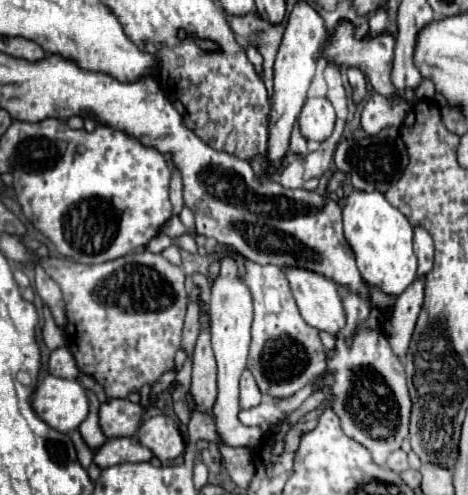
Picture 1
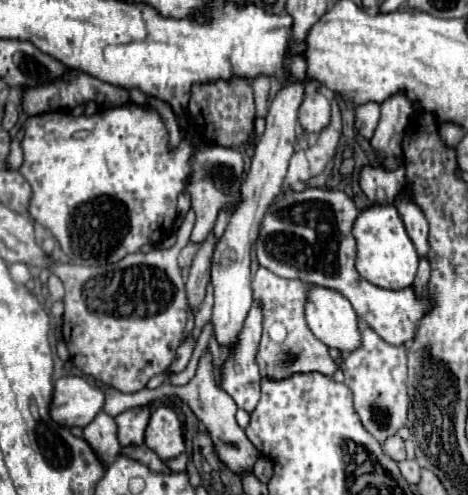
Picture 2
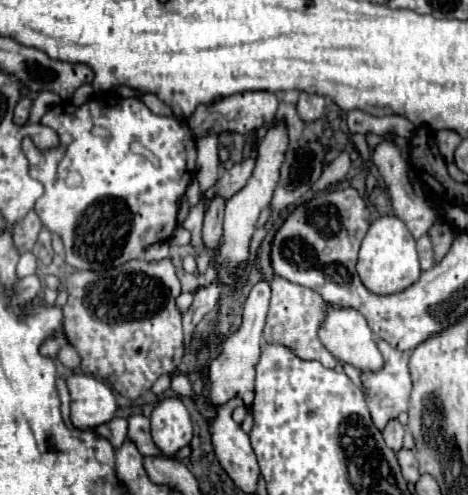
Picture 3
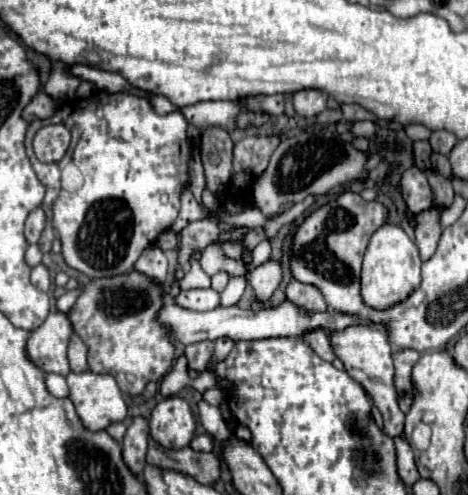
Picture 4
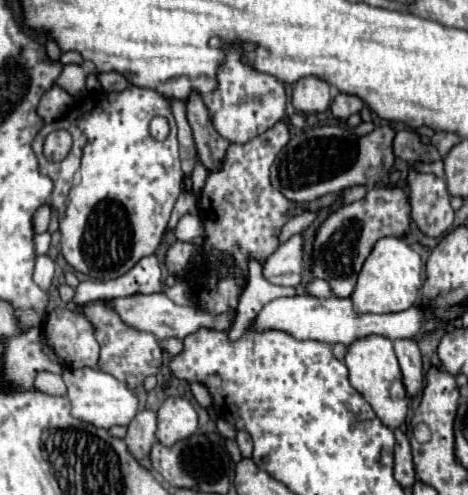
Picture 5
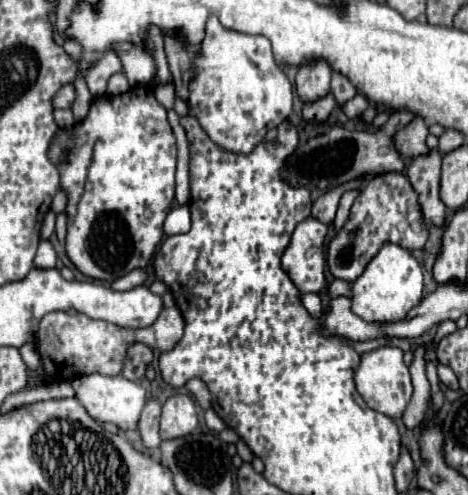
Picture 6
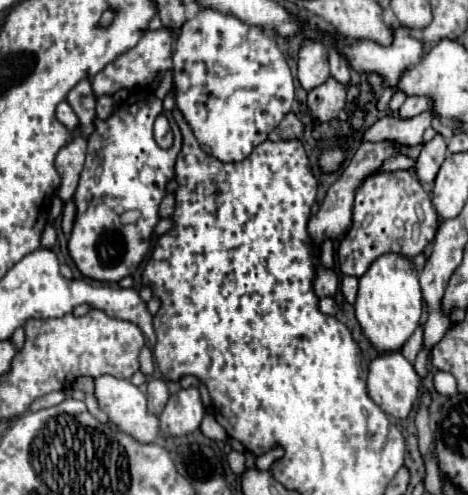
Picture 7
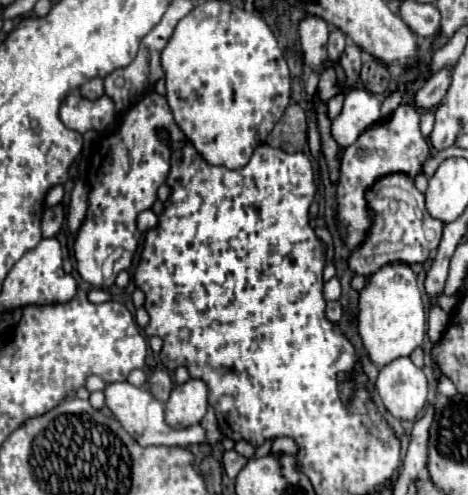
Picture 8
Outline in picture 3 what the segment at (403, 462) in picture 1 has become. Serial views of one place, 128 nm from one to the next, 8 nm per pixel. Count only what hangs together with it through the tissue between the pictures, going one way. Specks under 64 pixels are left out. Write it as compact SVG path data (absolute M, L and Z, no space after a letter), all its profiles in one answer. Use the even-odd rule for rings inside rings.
M392 420L392 422L390 422L386 428L384 428L382 436L384 436L384 440L386 440L388 448L392 448L394 452L398 452L398 450L402 448L402 436L404 436L404 428L402 428L402 424L400 424L398 420Z

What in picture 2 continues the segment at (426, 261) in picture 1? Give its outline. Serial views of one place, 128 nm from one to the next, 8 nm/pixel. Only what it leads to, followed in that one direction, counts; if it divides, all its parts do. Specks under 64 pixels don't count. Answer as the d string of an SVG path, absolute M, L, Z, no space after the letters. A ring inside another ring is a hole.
M400 194L394 204L404 220L406 232L408 232L418 256L426 258L426 254L428 254L428 220L426 220L426 216L406 194Z

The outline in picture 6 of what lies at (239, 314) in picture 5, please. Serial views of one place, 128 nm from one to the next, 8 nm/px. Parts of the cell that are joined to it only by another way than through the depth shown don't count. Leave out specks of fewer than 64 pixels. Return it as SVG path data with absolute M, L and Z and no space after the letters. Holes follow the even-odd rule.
M300 294L300 302L308 308L308 312L312 316L320 316L324 312L324 306L322 306L322 300L318 294Z

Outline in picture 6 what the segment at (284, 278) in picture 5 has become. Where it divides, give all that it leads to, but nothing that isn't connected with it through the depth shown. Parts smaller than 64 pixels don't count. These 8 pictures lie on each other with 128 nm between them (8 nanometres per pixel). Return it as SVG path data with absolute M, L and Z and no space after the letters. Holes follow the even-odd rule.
M308 218L300 222L292 234L280 264L284 264L284 272L292 276L292 284L300 288L300 292L322 292L326 288L324 276L324 256L322 242L328 232L328 226Z

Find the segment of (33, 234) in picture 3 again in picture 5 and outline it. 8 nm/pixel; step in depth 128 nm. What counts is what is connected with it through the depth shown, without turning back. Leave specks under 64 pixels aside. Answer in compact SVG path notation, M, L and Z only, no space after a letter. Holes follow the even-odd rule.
M44 204L44 206L40 206L34 212L34 216L32 216L32 228L34 228L36 234L42 234L42 232L48 230L48 224L50 224L50 206Z

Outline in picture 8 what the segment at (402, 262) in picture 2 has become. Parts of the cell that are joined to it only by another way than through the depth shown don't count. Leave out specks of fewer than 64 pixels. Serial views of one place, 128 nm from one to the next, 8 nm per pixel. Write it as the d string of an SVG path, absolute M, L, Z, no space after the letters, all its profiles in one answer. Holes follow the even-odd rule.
M394 262L374 272L368 278L368 284L360 290L358 310L360 338L370 360L380 368L400 356L410 356L414 348L422 346L426 334L426 314L422 294L416 286L416 274L408 264Z

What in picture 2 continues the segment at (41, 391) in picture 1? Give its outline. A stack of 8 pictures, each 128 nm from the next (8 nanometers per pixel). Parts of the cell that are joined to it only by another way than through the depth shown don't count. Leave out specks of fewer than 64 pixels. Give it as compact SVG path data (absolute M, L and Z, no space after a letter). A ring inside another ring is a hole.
M62 376L54 380L52 420L66 428L84 428L104 406L102 390L94 388L82 376Z

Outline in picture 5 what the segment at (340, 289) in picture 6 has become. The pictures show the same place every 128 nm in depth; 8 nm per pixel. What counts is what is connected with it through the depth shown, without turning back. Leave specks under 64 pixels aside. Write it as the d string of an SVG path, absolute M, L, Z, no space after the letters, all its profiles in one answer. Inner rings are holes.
M314 278L314 280L310 280L310 282L306 284L306 292L308 292L310 296L316 296L316 298L330 298L330 296L332 296L330 284L328 284L326 280L318 280L318 278Z

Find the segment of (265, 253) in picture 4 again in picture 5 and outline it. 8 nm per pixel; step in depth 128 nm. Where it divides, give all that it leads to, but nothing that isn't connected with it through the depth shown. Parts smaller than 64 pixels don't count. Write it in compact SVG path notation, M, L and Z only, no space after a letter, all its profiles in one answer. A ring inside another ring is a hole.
M304 212L304 214L300 214L300 216L292 218L292 220L288 220L288 222L284 224L284 228L280 230L280 244L284 244L290 236L294 236L294 234L302 232L304 228L308 228L308 226L312 224L314 218L316 218L316 214L312 214L312 212Z

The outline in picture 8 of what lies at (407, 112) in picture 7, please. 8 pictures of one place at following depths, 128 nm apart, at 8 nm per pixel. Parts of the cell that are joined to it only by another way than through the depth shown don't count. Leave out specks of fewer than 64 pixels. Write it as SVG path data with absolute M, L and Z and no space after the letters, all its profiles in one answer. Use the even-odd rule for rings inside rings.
M440 70L436 72L414 96L414 106L418 108L434 108L438 106L444 96L446 96L446 90L450 86L450 72L448 70Z

